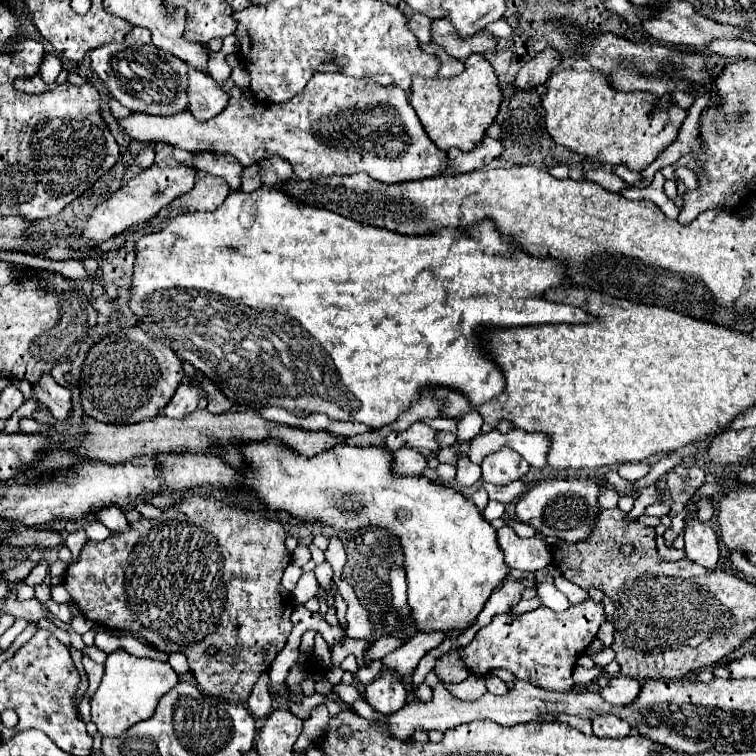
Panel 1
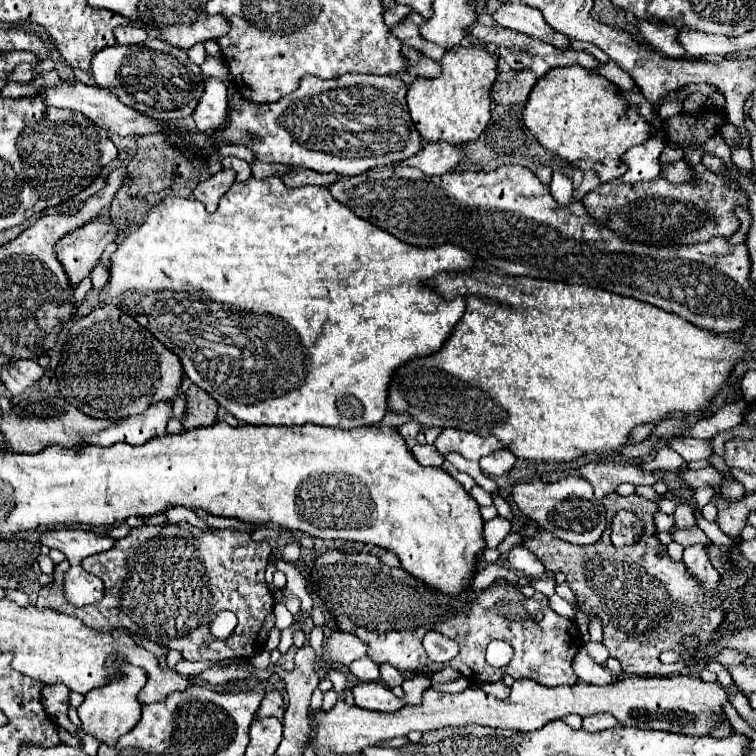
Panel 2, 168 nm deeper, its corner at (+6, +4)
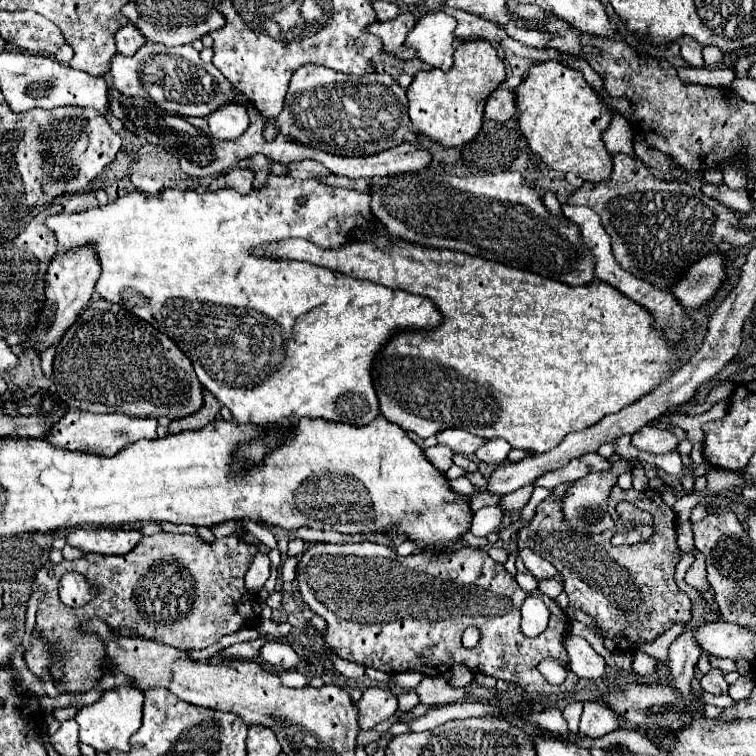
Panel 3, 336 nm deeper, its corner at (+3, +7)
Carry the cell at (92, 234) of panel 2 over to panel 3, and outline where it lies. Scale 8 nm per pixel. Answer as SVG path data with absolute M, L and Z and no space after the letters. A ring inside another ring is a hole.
M81 247L77 251L67 251L61 255L55 255L49 263L49 271L45 275L45 305L39 311L37 327L25 347L33 347L35 351L43 353L47 347L57 345L65 331L77 321L79 311L85 307L85 303L93 295L93 287L99 279L99 261L93 251L93 247Z

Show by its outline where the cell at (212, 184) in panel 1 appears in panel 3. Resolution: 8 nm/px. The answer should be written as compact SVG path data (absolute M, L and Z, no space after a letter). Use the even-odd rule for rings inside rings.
M237 167L237 169L213 179L213 183L209 185L209 191L217 191L217 189L223 189L223 187L229 187L229 189L235 189L237 193L245 195L245 193L249 193L253 189L253 179L255 179L255 175L253 175L251 169L247 169L247 167L239 169Z

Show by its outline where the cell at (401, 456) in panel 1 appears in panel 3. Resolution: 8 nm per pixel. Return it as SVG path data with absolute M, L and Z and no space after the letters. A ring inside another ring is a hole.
M445 445L429 447L429 449L425 449L425 455L427 455L427 459L429 459L439 471L447 471L447 469L453 465L453 461L451 461L453 451L451 451L449 447L445 447Z

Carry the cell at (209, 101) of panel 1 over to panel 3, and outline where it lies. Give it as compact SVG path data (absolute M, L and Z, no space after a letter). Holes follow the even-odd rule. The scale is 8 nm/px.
M227 103L221 109L217 109L215 113L211 113L207 117L209 121L209 129L217 139L229 141L229 139L237 139L239 135L243 135L249 127L249 115L247 109L241 107L239 103Z

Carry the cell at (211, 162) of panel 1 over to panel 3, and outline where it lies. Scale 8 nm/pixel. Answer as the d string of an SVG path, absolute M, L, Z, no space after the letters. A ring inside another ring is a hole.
M253 155L245 163L251 171L255 171L255 181L253 183L257 183L257 187L265 187L265 179L271 173L271 159L265 157L265 155Z

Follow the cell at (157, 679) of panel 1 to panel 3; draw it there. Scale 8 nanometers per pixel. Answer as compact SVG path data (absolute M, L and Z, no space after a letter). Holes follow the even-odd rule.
M117 687L113 691L105 691L105 695L97 703L81 707L79 713L75 715L75 721L79 723L81 729L79 741L103 753L109 753L113 749L129 751L129 739L141 727L141 705L143 695L133 687Z

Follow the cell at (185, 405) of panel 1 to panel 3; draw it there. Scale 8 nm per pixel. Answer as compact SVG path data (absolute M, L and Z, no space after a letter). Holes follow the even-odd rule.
M69 409L47 433L45 441L69 449L69 451L79 451L79 453L93 453L93 455L115 455L115 451L123 451L129 443L135 443L139 439L155 439L157 437L157 421L155 419L137 419L137 417L127 417L123 413L89 413L89 411L77 411Z

